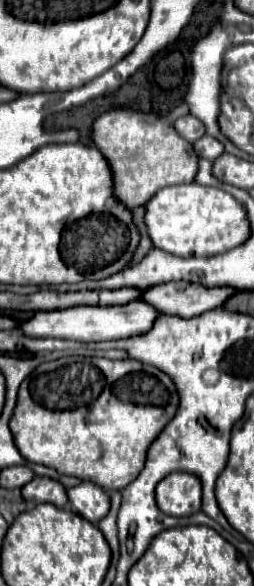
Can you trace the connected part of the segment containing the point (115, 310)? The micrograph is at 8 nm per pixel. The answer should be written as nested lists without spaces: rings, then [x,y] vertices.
[[[137,300],[125,306],[77,306],[69,310],[37,312],[31,320],[23,322],[19,330],[35,338],[67,338],[77,342],[101,342],[101,340],[133,338],[133,334],[145,334],[145,330],[149,330],[149,326],[153,326],[153,322],[159,316],[161,316],[159,310],[155,310],[149,302]]]

